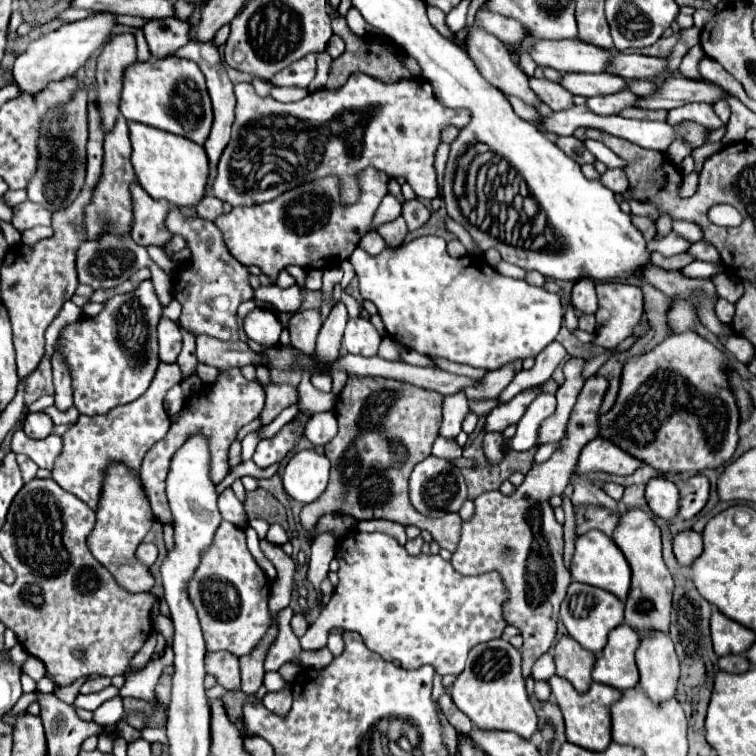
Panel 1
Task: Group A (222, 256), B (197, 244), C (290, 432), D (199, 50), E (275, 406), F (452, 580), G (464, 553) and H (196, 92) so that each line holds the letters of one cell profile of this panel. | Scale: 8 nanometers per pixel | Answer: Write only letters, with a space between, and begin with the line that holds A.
A B
C
D
E
F
G
H

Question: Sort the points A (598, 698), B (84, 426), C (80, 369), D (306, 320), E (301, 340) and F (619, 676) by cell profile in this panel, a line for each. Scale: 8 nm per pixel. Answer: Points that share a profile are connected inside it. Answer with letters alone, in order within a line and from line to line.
A
B
C
D E
F

